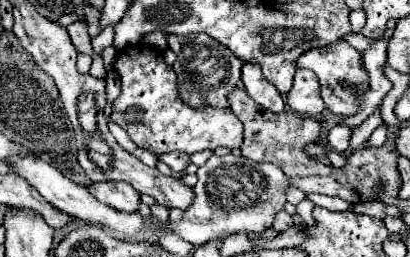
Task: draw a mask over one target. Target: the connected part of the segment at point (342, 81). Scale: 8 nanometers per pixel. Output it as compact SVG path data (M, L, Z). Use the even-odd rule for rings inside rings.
M335 42L335 46L315 48L307 54L301 54L297 60L297 68L309 68L317 74L321 84L321 98L327 104L327 110L335 116L349 118L359 114L357 98L369 90L369 74L363 64L363 54L355 50L349 42Z

